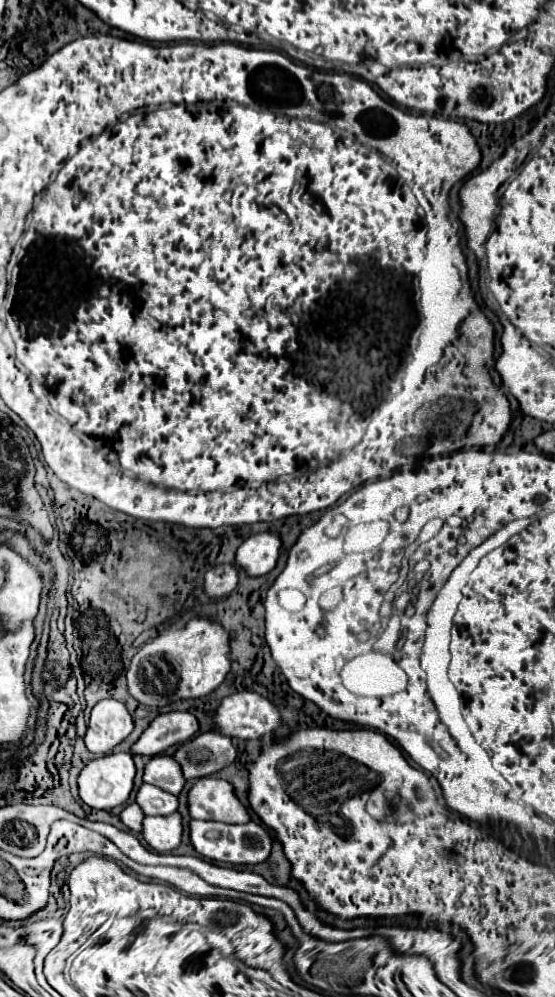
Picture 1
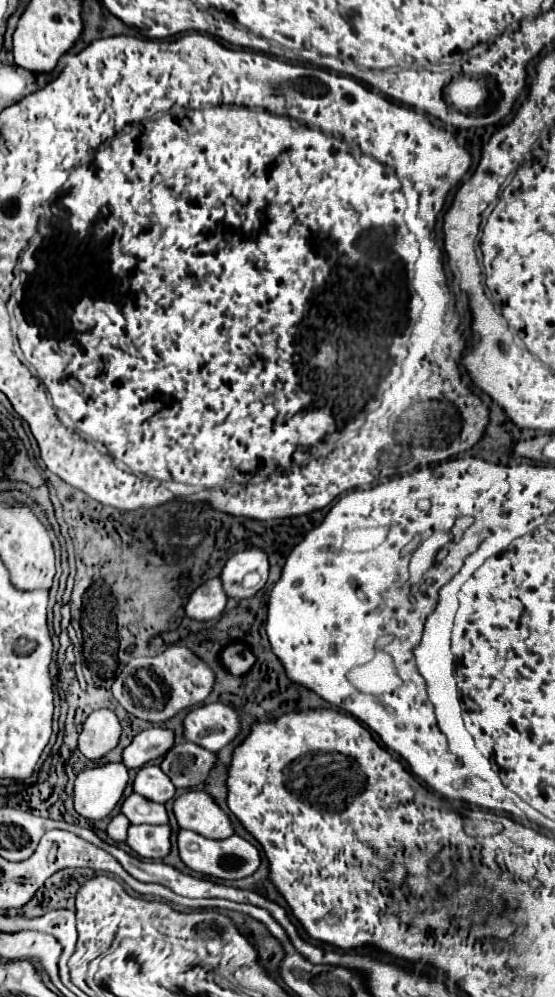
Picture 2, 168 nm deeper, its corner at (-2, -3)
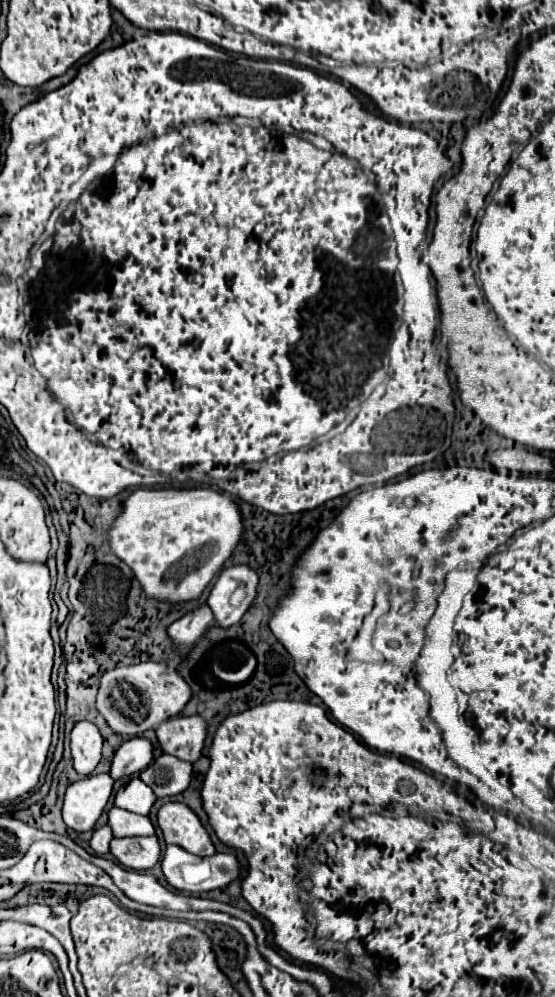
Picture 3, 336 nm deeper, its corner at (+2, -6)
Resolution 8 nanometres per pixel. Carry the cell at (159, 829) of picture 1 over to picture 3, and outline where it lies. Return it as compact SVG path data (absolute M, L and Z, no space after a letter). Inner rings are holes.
M157 836L113 838L111 854L125 868L151 870L159 862L159 842Z

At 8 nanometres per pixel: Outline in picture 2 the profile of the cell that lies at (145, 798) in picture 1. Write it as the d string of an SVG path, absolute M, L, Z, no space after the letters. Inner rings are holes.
M131 793L131 795L125 799L121 811L127 815L127 819L129 819L133 825L141 825L141 823L161 825L161 823L167 823L167 821L169 821L165 805L153 803L153 801L149 801L149 799L145 799L143 795L135 795L135 793Z

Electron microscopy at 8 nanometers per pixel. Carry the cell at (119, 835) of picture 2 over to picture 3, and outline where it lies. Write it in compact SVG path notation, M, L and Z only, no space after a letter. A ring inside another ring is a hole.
M101 826L93 832L93 838L89 840L89 846L93 848L93 852L97 856L103 856L109 852L109 842L111 842L113 834L111 834L111 828L109 826Z

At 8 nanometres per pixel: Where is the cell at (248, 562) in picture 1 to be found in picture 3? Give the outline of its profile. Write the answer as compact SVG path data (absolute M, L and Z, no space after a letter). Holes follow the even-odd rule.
M231 566L223 570L209 594L215 626L229 628L241 620L257 594L257 574L249 566Z

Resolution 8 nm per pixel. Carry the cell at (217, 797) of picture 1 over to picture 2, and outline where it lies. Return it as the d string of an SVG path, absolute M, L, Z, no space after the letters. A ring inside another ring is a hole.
M187 791L173 803L181 829L191 829L209 839L227 839L235 833L229 815L207 791Z

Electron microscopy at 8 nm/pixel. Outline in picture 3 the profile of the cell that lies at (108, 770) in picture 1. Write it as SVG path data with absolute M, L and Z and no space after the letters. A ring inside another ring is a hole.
M109 774L85 776L71 784L65 792L63 822L75 832L89 832L101 816L113 790L113 778Z

